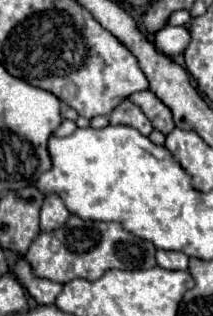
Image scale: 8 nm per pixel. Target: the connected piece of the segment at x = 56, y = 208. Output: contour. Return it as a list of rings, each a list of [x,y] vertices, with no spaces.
[[[55,193],[45,195],[43,207],[41,207],[41,229],[43,231],[57,229],[59,225],[63,225],[63,221],[67,221],[67,217],[69,217],[69,211],[61,201],[61,197]]]

